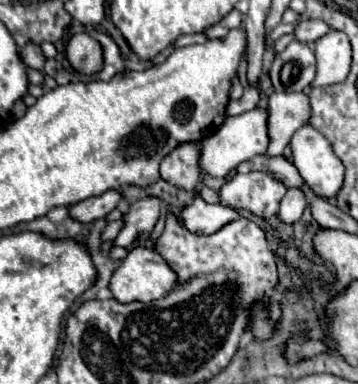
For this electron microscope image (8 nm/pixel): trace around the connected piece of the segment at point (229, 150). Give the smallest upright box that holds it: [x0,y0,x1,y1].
[198,108,268,178]

